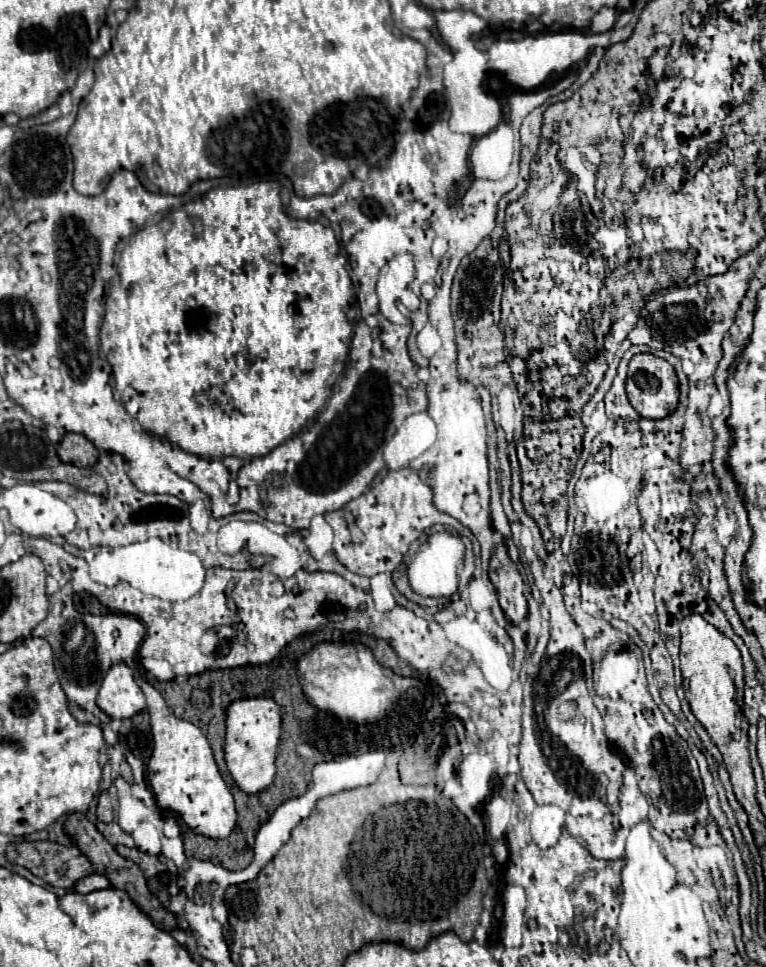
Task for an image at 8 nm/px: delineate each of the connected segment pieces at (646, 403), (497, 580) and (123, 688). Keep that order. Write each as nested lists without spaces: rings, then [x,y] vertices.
[[[636,354],[630,360],[628,380],[626,380],[626,392],[628,392],[630,404],[644,418],[650,418],[650,420],[658,420],[658,418],[670,416],[678,408],[678,400],[680,400],[678,376],[676,376],[672,364],[668,364],[664,358],[658,358],[654,354]]]
[[[504,540],[498,544],[498,548],[490,558],[488,576],[496,588],[504,616],[512,624],[520,624],[528,614],[528,604],[524,598],[524,582],[516,564],[508,556],[508,548]]]
[[[124,662],[108,670],[96,702],[112,720],[130,718],[146,708],[146,696],[136,684],[132,668]]]

